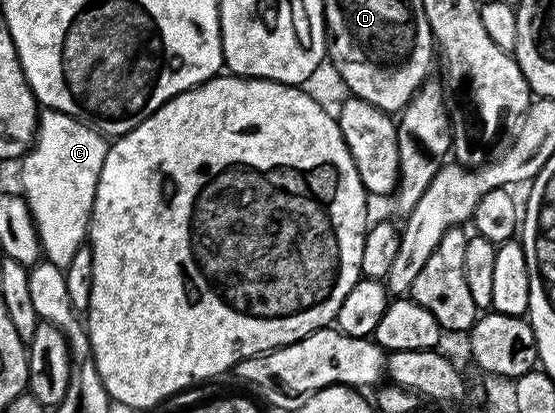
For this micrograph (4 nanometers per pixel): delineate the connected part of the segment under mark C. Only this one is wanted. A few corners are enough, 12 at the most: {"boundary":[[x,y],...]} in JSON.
{"boundary":[[41,111],[20,194],[45,261],[87,241],[107,139]]}

